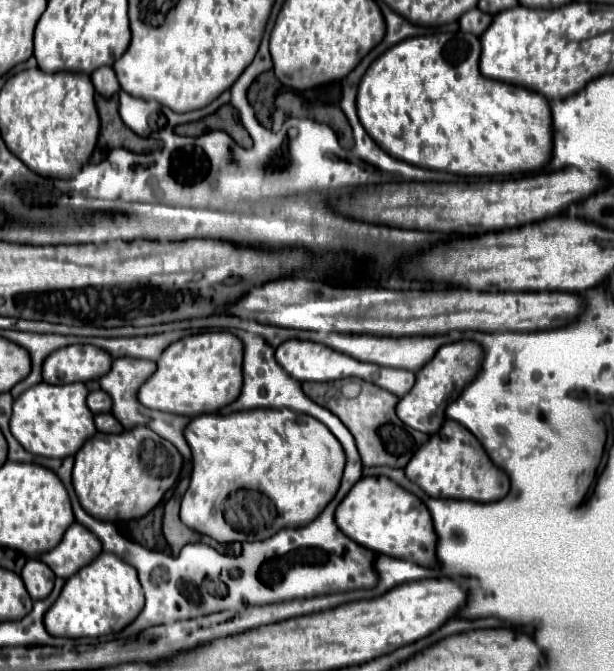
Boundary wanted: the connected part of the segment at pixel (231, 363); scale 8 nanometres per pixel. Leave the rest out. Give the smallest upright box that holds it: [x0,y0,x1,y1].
[138,331,242,417]

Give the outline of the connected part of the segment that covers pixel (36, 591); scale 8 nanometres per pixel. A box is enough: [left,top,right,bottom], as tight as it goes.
[20,559,56,601]

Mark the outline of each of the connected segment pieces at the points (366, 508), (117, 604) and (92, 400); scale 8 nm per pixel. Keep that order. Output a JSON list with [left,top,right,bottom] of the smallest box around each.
[[336,477,436,567],[44,553,144,637],[86,389,112,413]]

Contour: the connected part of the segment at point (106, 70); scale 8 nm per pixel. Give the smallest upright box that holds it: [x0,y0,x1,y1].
[90,67,120,97]

